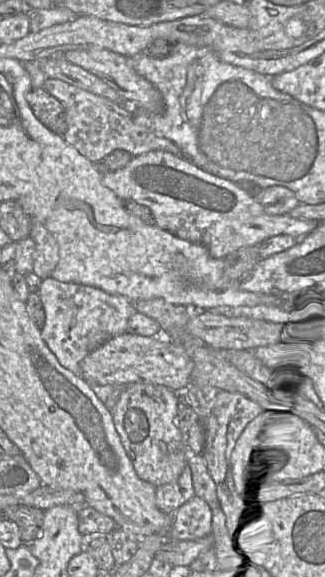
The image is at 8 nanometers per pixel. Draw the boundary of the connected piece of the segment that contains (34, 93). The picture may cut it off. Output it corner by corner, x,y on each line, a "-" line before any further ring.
33,87
26,94
36,118
52,132
63,136
67,131
66,112
63,104
43,87

